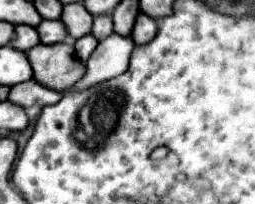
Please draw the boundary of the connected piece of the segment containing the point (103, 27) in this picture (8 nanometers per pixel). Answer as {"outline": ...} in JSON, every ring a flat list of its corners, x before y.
{"outline":[[95,16,91,34,93,34,97,40,103,40,103,38,107,38,111,32,113,32,113,20,111,20,111,16]]}

